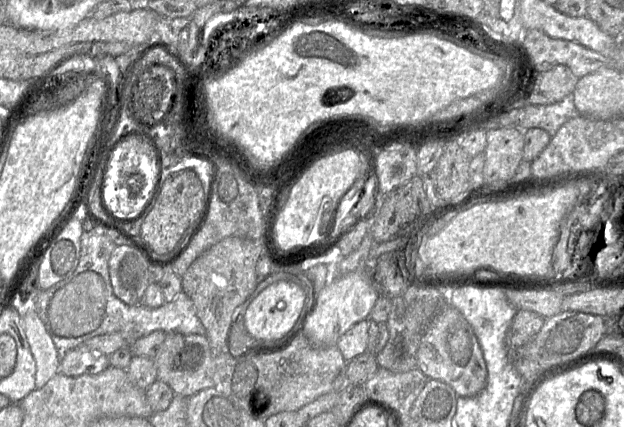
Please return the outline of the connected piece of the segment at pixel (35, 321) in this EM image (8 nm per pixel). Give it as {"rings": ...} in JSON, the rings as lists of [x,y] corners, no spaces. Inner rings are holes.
{"rings":[[[28,310],[21,319],[36,363],[35,387],[41,388],[59,371],[58,352],[43,322],[34,310]]]}

